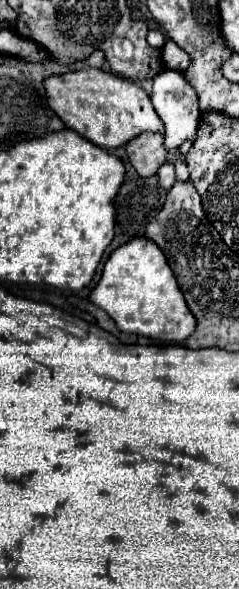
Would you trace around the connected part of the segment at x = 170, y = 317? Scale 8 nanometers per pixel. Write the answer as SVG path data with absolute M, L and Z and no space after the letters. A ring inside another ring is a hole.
M136 236L110 254L108 262L104 264L102 278L90 294L90 300L106 310L118 328L128 334L182 342L196 328L196 320L184 302L166 256L146 236Z

